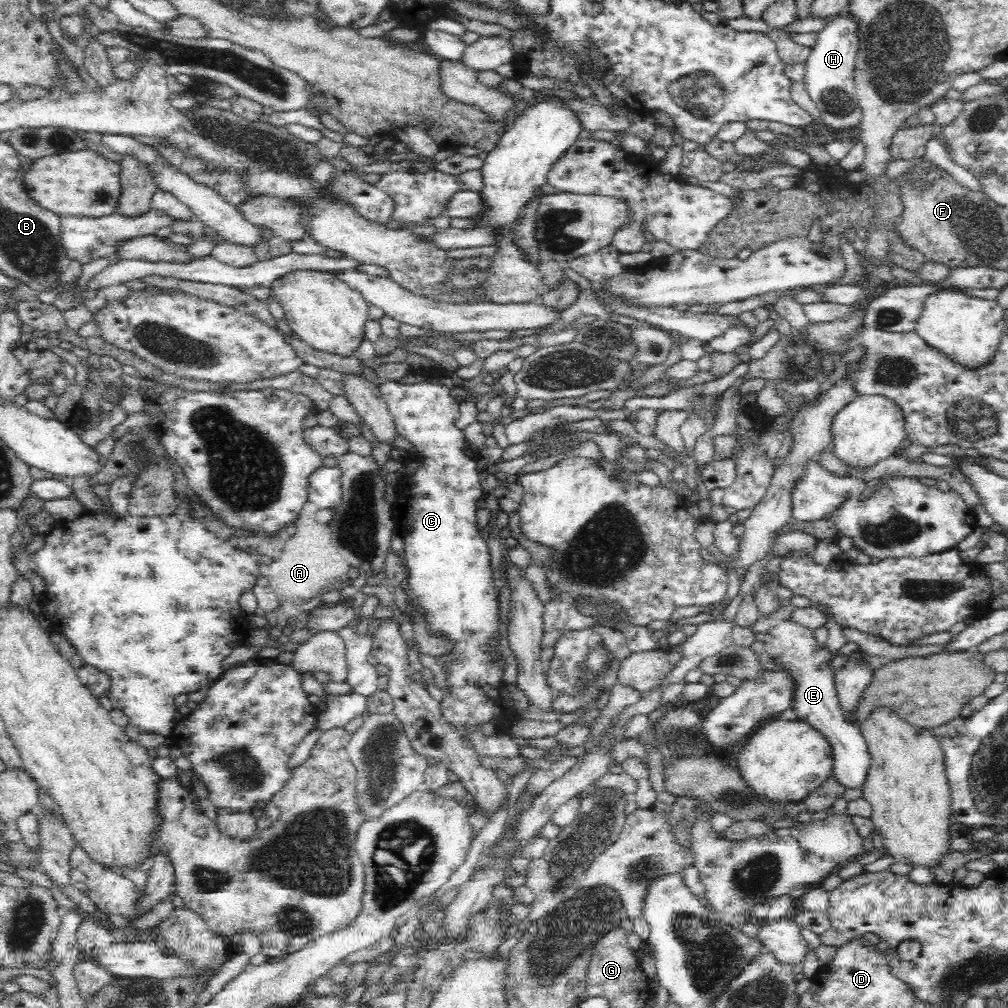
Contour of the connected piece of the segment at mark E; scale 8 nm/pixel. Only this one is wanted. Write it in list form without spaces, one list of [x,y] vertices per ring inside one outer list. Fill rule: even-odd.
[[[766,564],[764,565],[764,568],[762,568],[762,572],[760,572],[760,578],[758,578],[758,581],[754,583],[751,594],[753,602],[756,604],[756,607],[758,608],[758,617],[759,618],[768,618],[768,622],[770,622],[770,626],[768,626],[768,630],[766,630],[766,640],[764,640],[764,650],[766,654],[770,654],[772,656],[772,662],[774,664],[778,664],[778,668],[780,668],[780,671],[782,673],[785,673],[788,675],[788,678],[791,680],[791,683],[793,684],[792,687],[792,698],[790,703],[790,708],[796,712],[797,720],[803,721],[804,723],[808,724],[810,726],[810,729],[816,730],[818,734],[820,734],[831,746],[831,755],[833,758],[833,773],[834,777],[844,785],[844,788],[856,788],[861,790],[861,786],[864,784],[864,779],[866,778],[866,773],[871,761],[870,753],[868,752],[867,743],[865,742],[865,739],[863,738],[861,728],[858,725],[854,725],[853,723],[849,722],[846,718],[846,715],[842,713],[842,707],[840,707],[840,701],[839,701],[839,694],[838,691],[836,691],[836,685],[834,682],[835,678],[835,670],[833,670],[833,661],[835,660],[835,655],[826,647],[820,646],[818,644],[818,640],[814,638],[815,632],[813,632],[811,629],[808,629],[807,627],[801,626],[799,623],[793,622],[790,620],[784,620],[782,616],[780,616],[780,608],[782,608],[783,602],[781,602],[781,599],[779,598],[779,595],[776,594],[776,584],[772,586],[772,582],[774,582],[774,576],[776,574],[772,574],[772,570],[768,570],[766,568]]]

